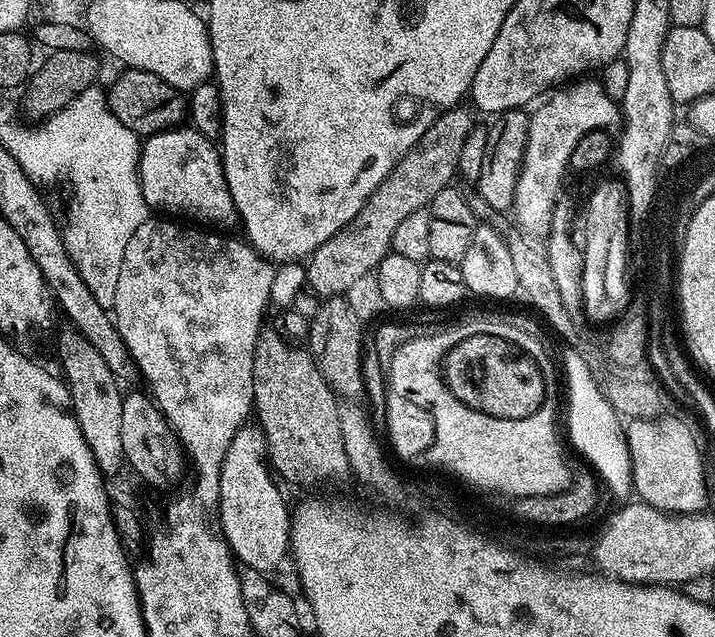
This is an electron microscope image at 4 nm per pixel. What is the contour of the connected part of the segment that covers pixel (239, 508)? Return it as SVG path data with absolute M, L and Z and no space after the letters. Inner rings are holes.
M245 424L231 439L227 453L224 455L222 470L219 476L219 498L216 503L220 510L221 535L232 549L235 559L245 567L256 569L265 574L278 567L282 560L286 560L291 543L291 513L286 502L274 484L275 477L271 472L268 459L266 440L262 429L256 424Z

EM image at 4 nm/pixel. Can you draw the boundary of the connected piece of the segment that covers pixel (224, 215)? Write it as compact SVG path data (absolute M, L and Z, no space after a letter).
M177 126L155 132L140 145L140 185L149 209L160 214L181 212L189 221L212 230L228 230L237 223L234 198L226 186L219 147L197 128Z

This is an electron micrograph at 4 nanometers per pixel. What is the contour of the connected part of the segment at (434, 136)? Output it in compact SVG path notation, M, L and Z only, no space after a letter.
M449 108L441 114L426 130L426 134L418 138L416 145L398 161L394 170L386 174L378 190L370 194L366 206L354 214L352 221L342 226L334 238L322 242L322 246L318 246L318 250L307 257L306 284L313 296L343 296L351 293L351 288L363 276L371 277L382 258L392 251L394 230L398 230L398 225L409 214L414 214L414 210L427 208L438 190L449 187L455 181L452 179L457 179L458 158L462 158L462 146L474 127L473 113L465 108Z

